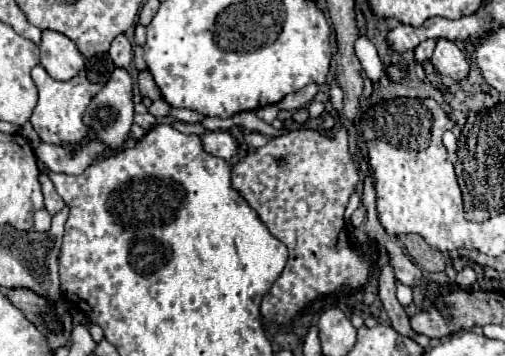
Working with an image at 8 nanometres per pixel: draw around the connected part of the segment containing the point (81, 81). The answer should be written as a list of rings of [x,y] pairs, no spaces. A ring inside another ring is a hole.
[[[37,64],[31,70],[31,78],[33,78],[37,92],[39,92],[39,100],[37,100],[37,106],[35,106],[33,116],[31,116],[31,124],[33,124],[35,132],[39,134],[39,138],[43,142],[59,144],[59,146],[71,146],[71,144],[83,142],[87,138],[87,128],[85,128],[81,118],[83,118],[83,112],[85,112],[89,100],[101,90],[101,86],[91,84],[85,78],[85,72],[73,76],[71,80],[65,80],[65,82],[53,80],[41,64]]]

